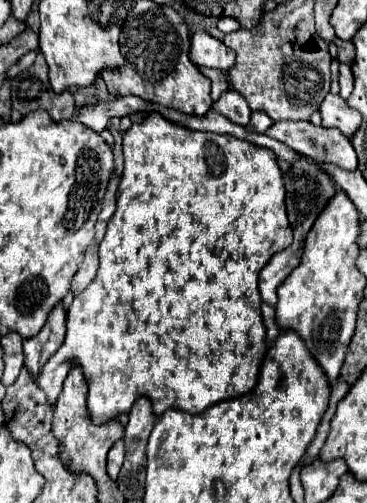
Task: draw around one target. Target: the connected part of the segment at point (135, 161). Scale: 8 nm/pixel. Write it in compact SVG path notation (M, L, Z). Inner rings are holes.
M148 113L140 123L132 123L132 127L124 133L124 141L122 141L122 151L124 151L124 173L122 173L122 179L120 179L120 187L118 187L118 197L116 197L116 213L114 217L110 219L108 223L108 229L106 229L106 235L100 243L100 267L98 267L98 273L94 277L94 281L84 289L80 291L70 309L68 309L68 333L66 333L66 341L62 343L62 347L48 359L48 363L42 367L42 371L38 373L38 387L46 393L48 397L48 405L54 405L58 393L60 393L60 387L62 387L62 381L70 369L72 363L78 363L82 365L82 371L84 371L84 377L86 377L86 383L88 383L88 396L87 396L87 407L88 413L90 413L90 418L97 425L101 425L108 422L108 419L114 419L118 417L118 413L128 413L132 403L136 401L138 395L146 396L152 401L153 411L156 416L162 415L166 409L170 407L176 407L176 409L182 409L182 411L188 411L188 413L202 413L206 407L218 403L218 401L224 401L228 399L228 392L232 394L232 397L240 397L242 393L248 393L254 385L256 385L256 379L258 379L258 369L262 365L262 359L264 359L264 353L266 353L266 329L264 329L264 323L262 323L262 313L260 313L260 305L262 305L262 299L260 299L260 291L258 291L258 273L260 269L266 265L266 261L278 251L278 249L284 249L286 245L290 245L292 241L292 227L288 223L288 215L286 215L286 187L284 187L284 171L280 169L278 165L278 157L274 155L274 151L270 149L264 149L264 147L258 147L246 139L238 139L234 135L218 135L218 133L202 133L202 131L192 131L192 129L186 129L178 123L172 123L168 119L164 119L160 113Z

